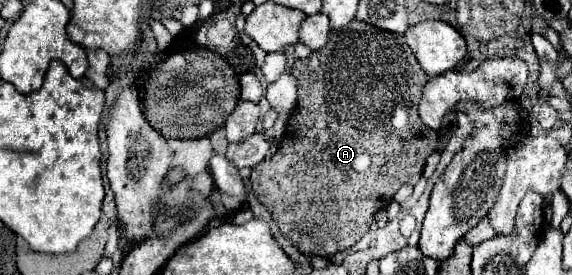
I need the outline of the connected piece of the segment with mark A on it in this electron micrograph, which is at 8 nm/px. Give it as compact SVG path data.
M354 19L352 23L348 23L346 27L342 27L338 31L330 31L328 43L320 51L314 51L310 57L296 59L294 65L290 67L290 73L294 75L294 79L298 83L298 105L296 105L296 109L292 111L292 115L288 119L286 131L284 131L284 135L280 139L280 149L268 161L262 161L252 169L250 183L252 183L252 191L258 197L258 201L264 203L264 207L270 211L272 219L276 221L282 237L286 237L300 253L304 253L308 257L318 255L318 257L330 259L336 253L340 253L344 249L350 249L352 245L356 245L364 237L364 233L368 231L370 223L374 221L374 213L380 211L388 201L394 199L394 195L400 189L400 185L404 185L404 183L414 185L422 177L426 157L438 145L438 133L434 131L434 143L432 143L432 129L424 127L424 123L422 123L422 119L418 115L418 103L420 103L424 83L428 81L428 75L418 65L418 61L416 61L412 49L408 47L404 35L388 33L384 29L372 27L372 25L362 23L358 19Z

